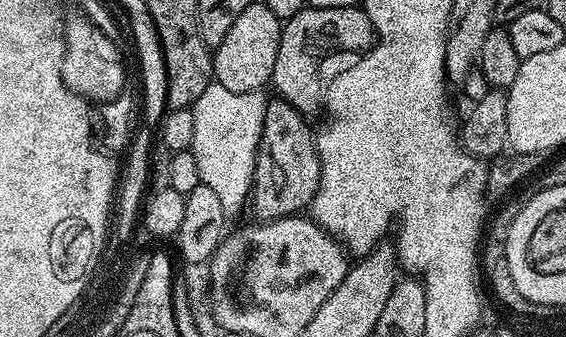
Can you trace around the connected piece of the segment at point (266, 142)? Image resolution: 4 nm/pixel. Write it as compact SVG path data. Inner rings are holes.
M280 97L266 102L263 133L257 146L257 164L253 170L251 207L261 221L287 219L310 206L319 189L321 162L317 152L314 128L309 128L306 116L298 113Z

